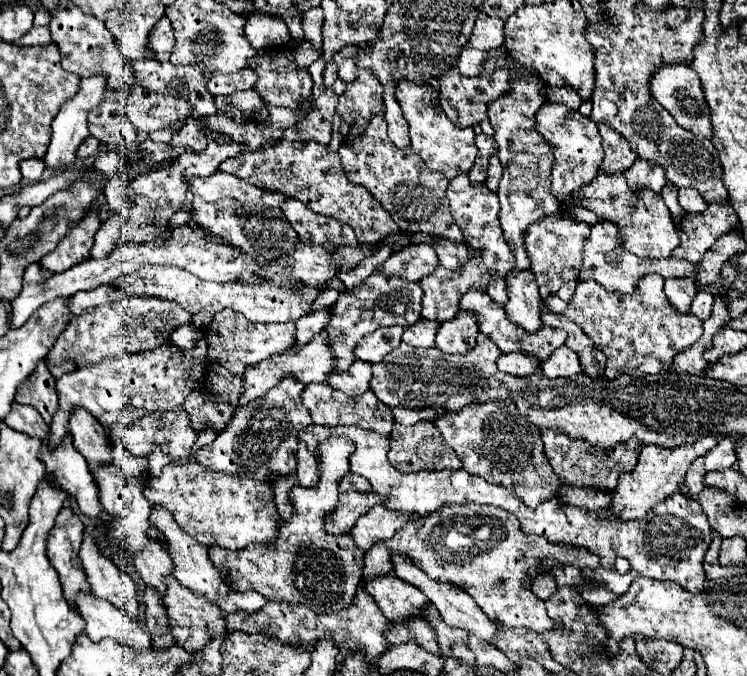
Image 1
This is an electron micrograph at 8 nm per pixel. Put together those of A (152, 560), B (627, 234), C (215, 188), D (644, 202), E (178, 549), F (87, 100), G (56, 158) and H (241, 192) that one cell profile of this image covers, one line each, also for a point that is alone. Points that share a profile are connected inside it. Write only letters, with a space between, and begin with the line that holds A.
A
B D
C H
E
F G

